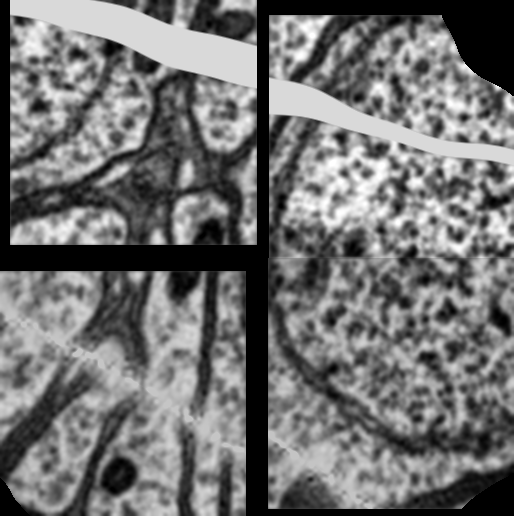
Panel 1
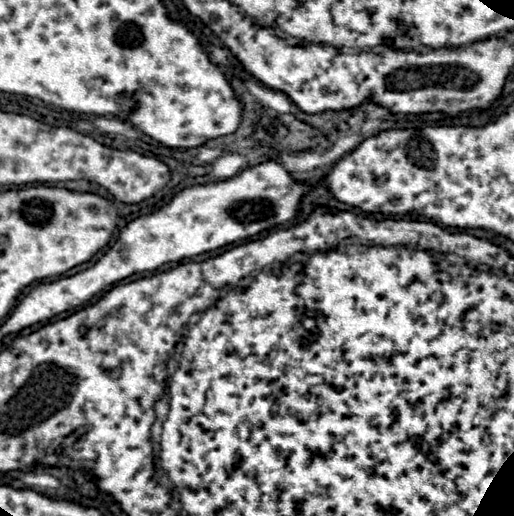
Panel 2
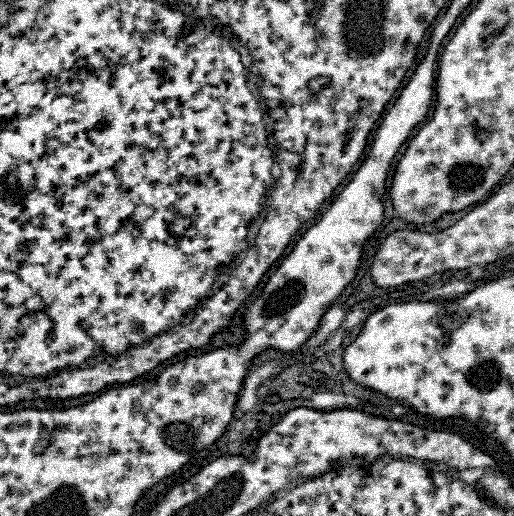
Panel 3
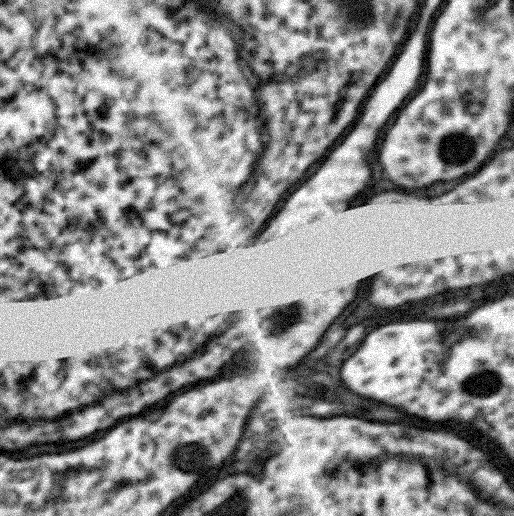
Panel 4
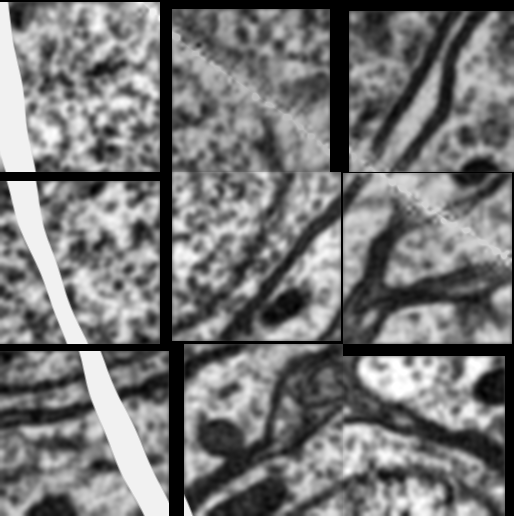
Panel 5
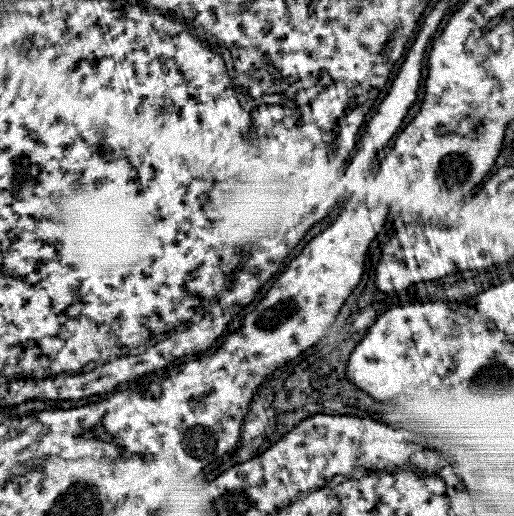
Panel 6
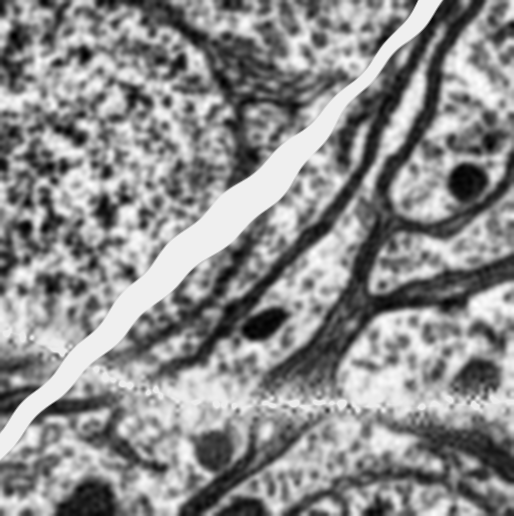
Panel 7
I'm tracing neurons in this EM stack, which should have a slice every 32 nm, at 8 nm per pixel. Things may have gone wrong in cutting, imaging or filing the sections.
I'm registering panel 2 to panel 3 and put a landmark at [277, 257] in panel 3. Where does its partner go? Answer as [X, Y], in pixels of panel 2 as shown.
[240, 248]

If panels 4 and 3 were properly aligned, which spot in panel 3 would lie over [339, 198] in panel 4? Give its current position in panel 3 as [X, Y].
[351, 240]

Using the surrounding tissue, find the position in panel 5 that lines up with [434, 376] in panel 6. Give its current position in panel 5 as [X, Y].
[439, 383]

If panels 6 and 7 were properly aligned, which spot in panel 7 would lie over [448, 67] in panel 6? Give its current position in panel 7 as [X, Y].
[458, 78]

